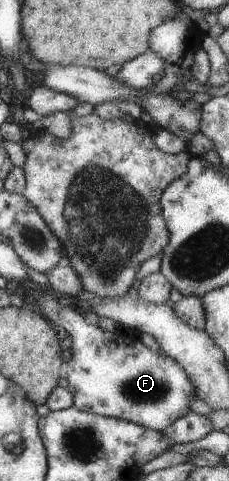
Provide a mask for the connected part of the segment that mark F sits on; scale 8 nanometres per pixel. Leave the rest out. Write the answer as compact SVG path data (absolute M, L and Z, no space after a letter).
M42 293L39 295L39 305L41 305L41 314L48 319L55 327L65 329L67 335L71 337L71 356L67 368L67 387L73 397L72 405L85 413L91 413L98 416L123 419L145 429L163 431L167 425L171 425L178 417L189 411L189 401L196 397L195 389L191 381L187 379L187 374L170 357L151 351L145 345L141 344L138 335L135 332L127 333L125 328L123 332L114 329L114 331L105 333L98 327L86 323L81 313L71 309L69 305L61 306L59 299Z

